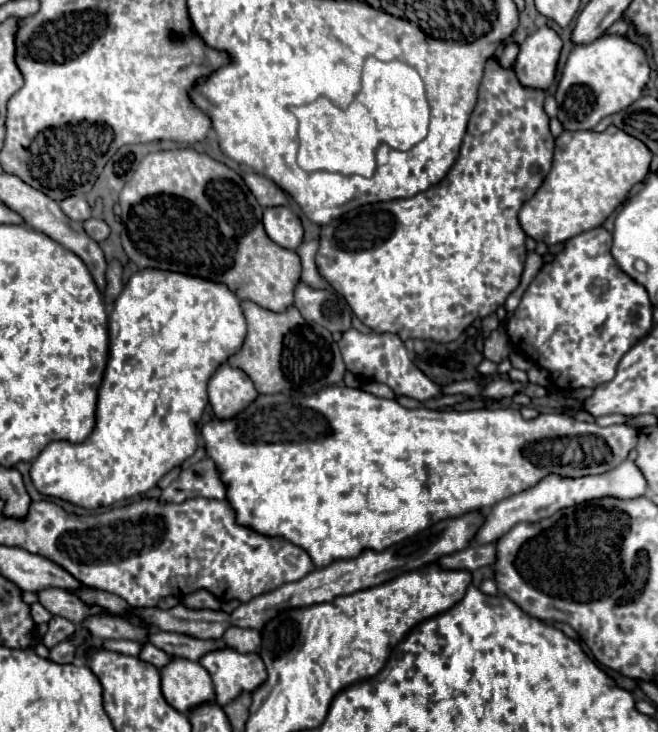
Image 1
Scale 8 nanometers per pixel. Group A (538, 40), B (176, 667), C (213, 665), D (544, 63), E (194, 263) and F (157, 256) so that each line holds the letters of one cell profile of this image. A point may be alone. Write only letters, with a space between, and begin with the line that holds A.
A D
B
C
E F

